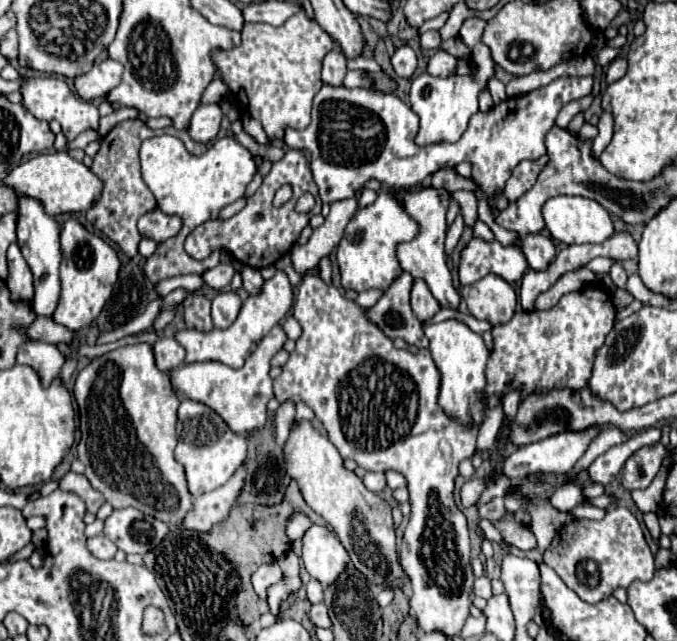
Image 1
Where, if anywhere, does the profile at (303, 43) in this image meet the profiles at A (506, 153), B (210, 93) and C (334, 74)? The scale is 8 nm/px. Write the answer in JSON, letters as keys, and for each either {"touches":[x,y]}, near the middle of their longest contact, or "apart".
{"A":{"touches":[310,115]},"B":{"touches":[225,83]},"C":{"touches":[321,64]}}

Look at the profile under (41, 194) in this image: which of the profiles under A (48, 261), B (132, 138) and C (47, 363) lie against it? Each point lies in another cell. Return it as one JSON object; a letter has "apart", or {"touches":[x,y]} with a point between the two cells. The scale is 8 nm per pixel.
{"A":{"touches":[39,204]},"B":{"touches":[101,188]},"C":"apart"}

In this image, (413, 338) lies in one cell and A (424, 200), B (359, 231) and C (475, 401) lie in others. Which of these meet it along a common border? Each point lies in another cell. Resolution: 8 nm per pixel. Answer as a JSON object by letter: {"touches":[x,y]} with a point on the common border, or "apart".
{"A":{"touches":[409,273]},"B":{"touches":[393,280]},"C":{"touches":[426,337]}}

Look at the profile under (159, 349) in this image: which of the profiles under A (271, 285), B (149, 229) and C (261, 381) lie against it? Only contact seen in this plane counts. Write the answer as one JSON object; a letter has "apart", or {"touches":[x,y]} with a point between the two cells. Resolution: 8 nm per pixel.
{"A":{"touches":[181,345]},"B":"apart","C":{"touches":[176,367]}}

